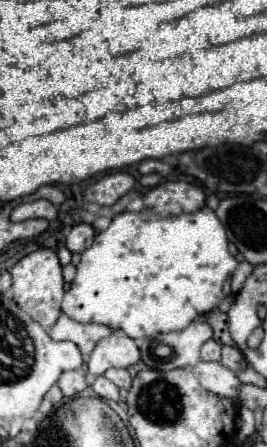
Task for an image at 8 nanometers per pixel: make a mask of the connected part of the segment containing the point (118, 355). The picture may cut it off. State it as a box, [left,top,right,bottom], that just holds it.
[87,332,141,378]

